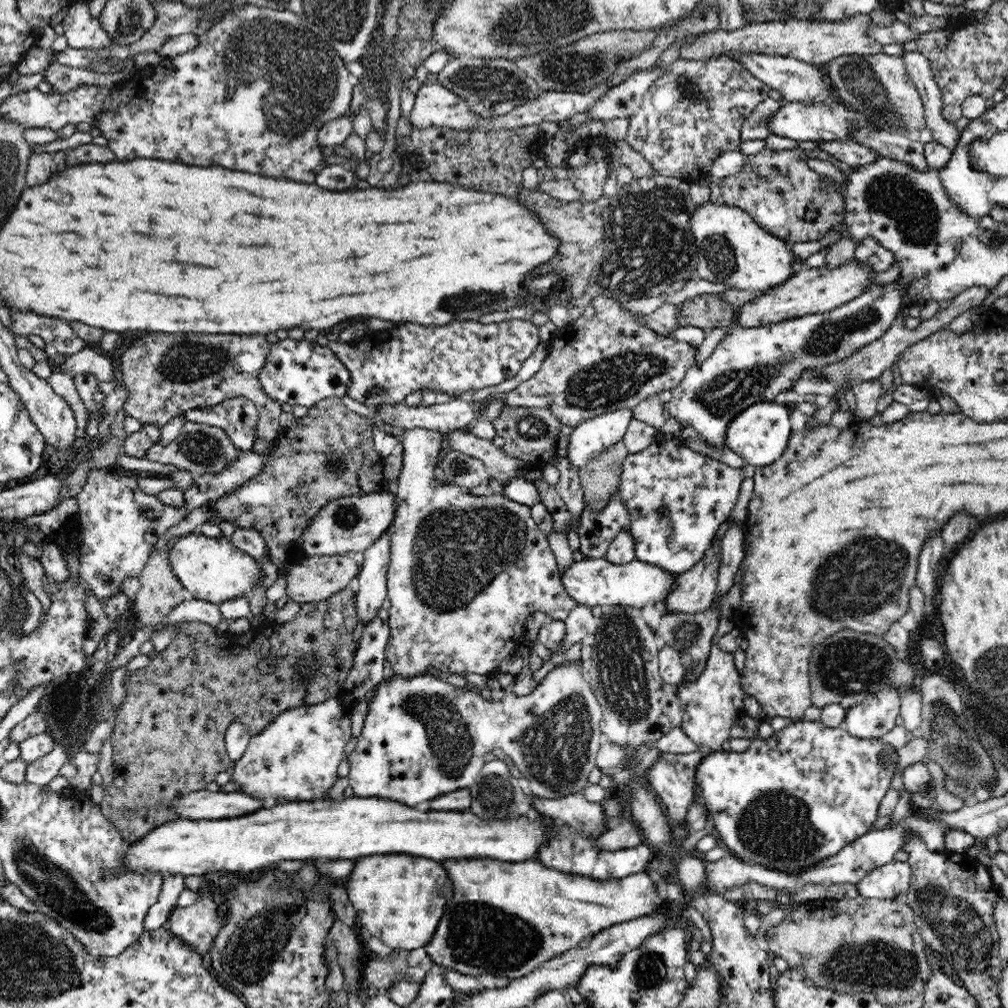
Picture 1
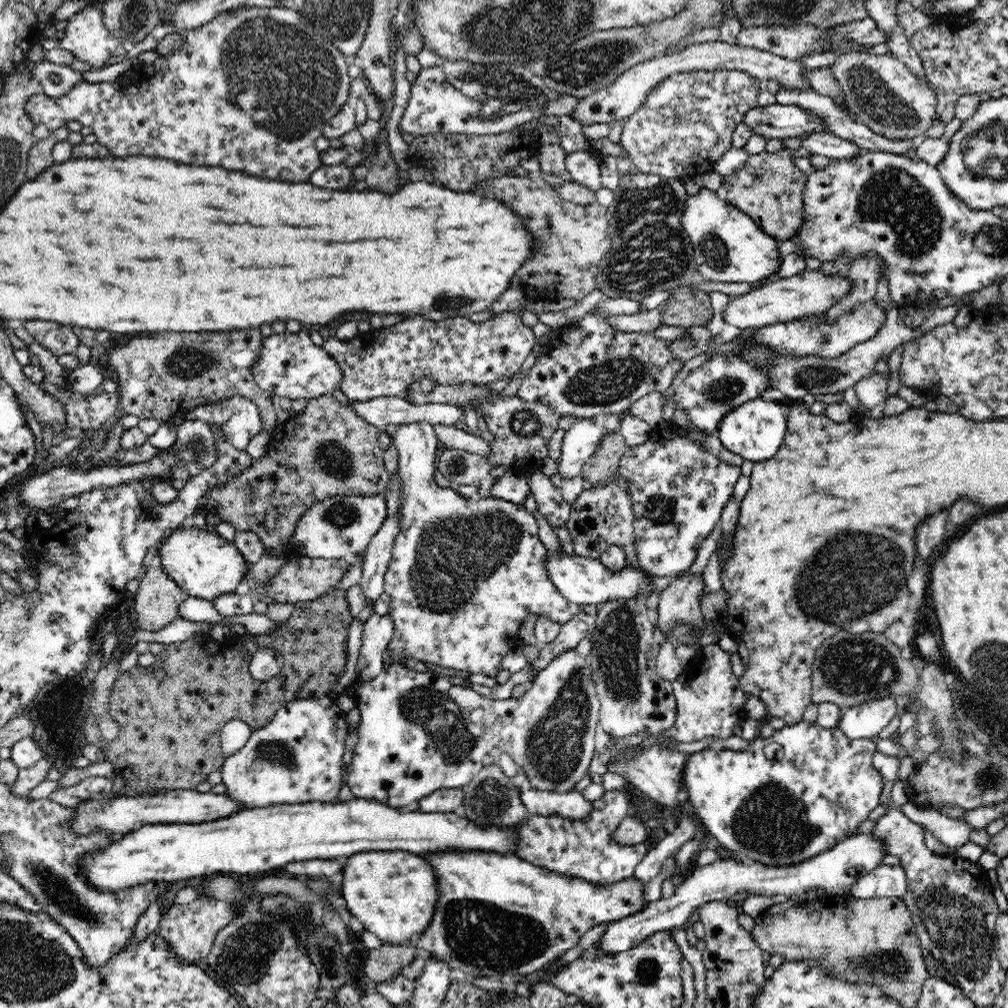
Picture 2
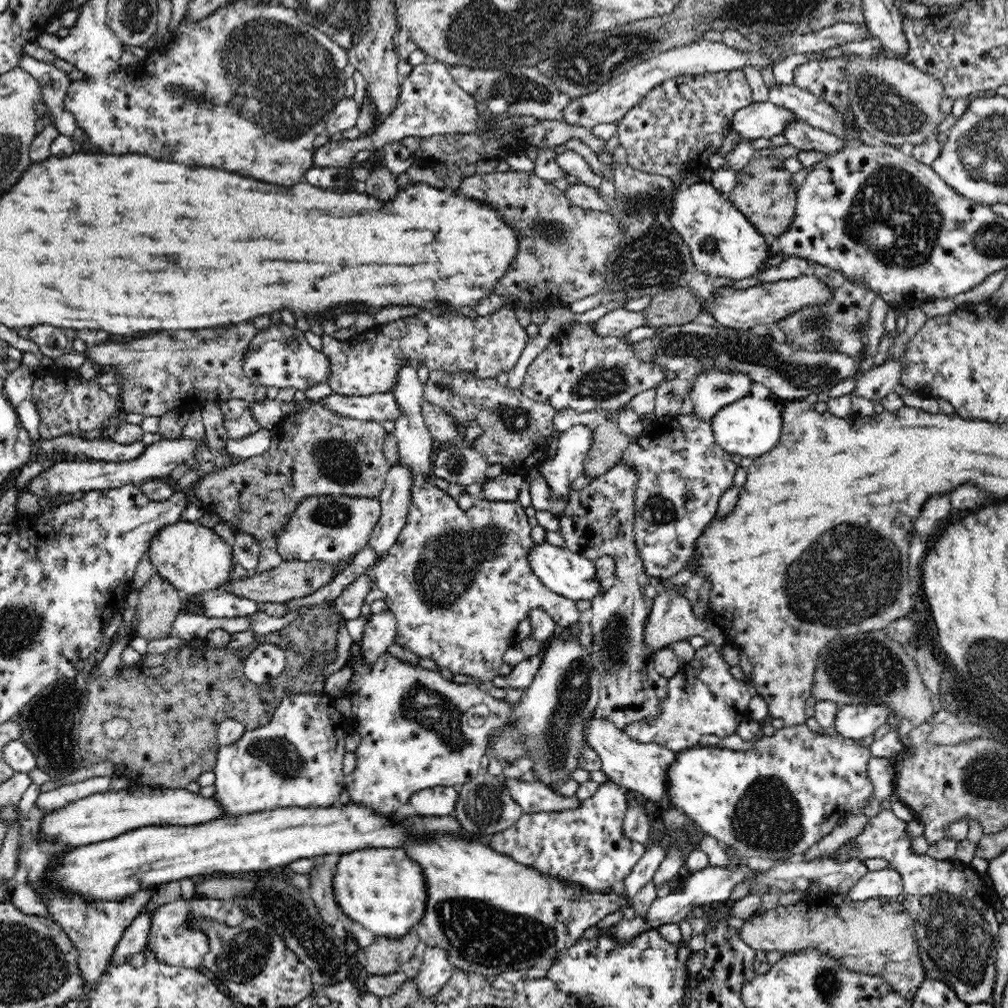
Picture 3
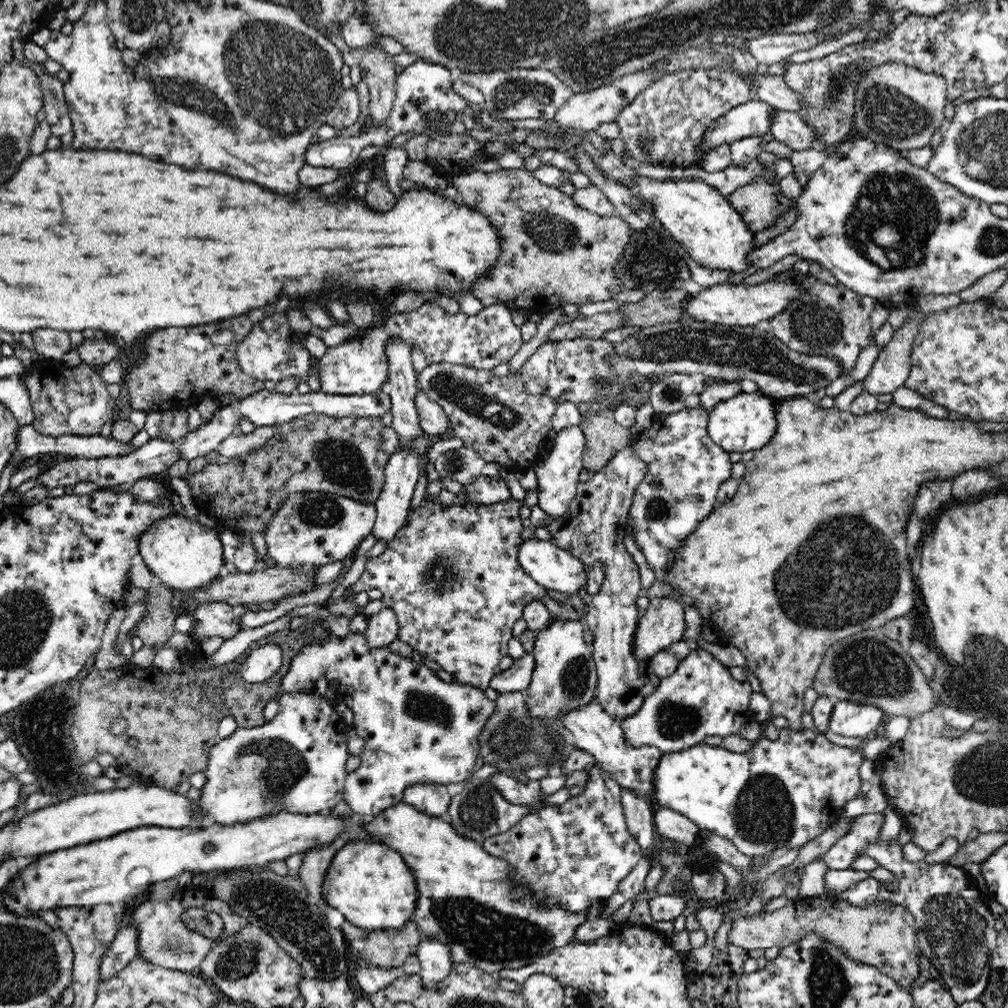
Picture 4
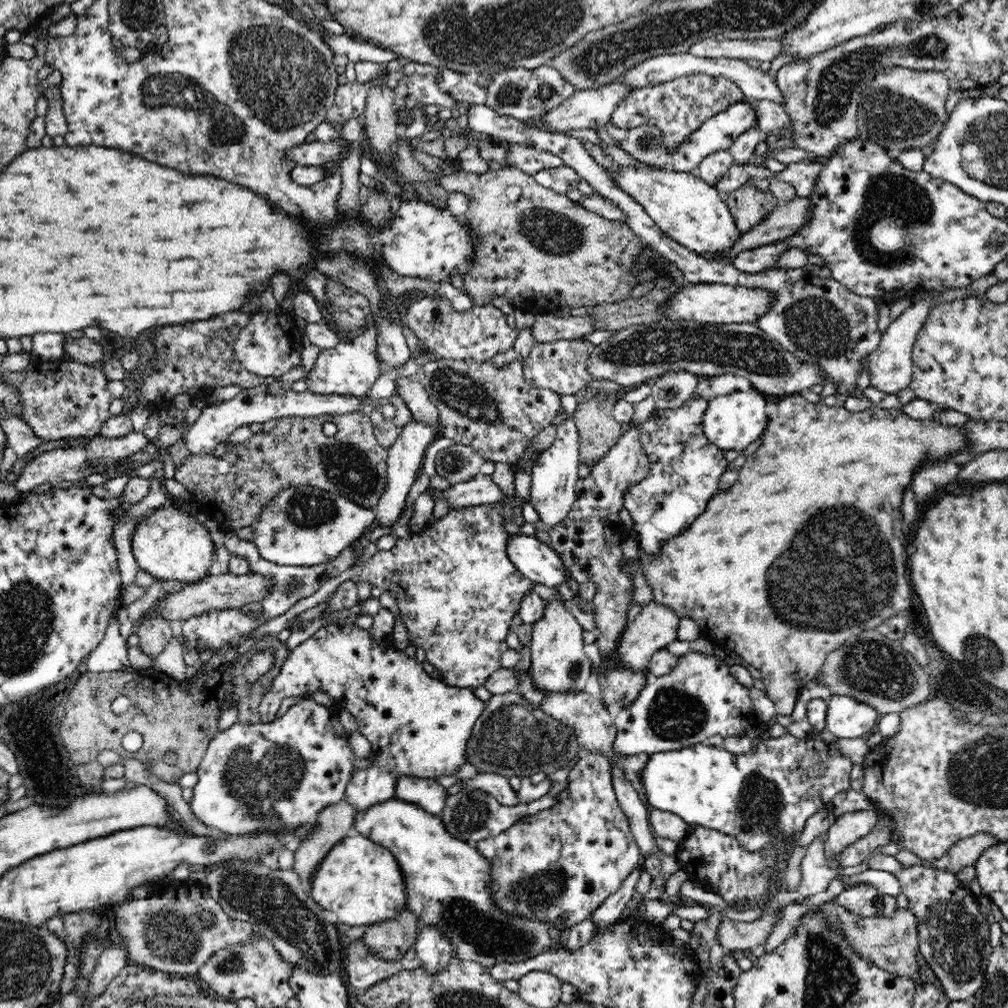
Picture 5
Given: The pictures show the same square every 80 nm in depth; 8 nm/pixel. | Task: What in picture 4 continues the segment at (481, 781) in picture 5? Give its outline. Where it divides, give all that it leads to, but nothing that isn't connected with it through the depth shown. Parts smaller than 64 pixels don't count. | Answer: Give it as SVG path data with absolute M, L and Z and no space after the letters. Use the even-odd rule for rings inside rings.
M500 773L490 776L488 782L496 787L498 793L510 804L529 806L535 811L546 808L545 799L548 796L541 792L539 780L530 780L527 784L521 784L516 777Z

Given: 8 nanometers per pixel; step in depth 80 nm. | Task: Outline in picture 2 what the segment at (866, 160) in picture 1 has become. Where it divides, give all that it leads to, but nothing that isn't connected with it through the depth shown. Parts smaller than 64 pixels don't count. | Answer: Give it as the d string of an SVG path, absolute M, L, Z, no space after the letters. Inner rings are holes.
M832 133L806 135L805 138L800 138L800 144L812 155L820 154L831 159L852 158L862 152L856 143L844 140Z

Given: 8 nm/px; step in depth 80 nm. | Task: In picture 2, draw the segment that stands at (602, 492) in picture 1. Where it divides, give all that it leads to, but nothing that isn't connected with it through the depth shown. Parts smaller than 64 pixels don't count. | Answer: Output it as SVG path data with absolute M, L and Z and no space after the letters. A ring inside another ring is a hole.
M619 432L606 435L580 472L586 488L601 487L609 483L618 474L619 462L626 449L625 438Z

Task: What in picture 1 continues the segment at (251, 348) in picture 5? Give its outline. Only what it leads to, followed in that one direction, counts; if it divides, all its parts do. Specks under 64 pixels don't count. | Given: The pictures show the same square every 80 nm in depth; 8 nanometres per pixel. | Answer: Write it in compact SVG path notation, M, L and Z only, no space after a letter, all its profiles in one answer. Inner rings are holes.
M279 340L270 344L270 352L265 366L259 373L262 388L265 393L280 403L301 404L312 408L322 399L341 398L348 395L352 376L338 354L324 346L311 344L308 340Z

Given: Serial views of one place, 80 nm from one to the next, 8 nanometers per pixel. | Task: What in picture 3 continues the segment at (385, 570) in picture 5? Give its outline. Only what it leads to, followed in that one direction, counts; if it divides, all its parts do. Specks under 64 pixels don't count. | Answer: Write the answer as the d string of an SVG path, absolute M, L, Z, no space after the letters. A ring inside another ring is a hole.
M404 366L400 376L398 376L398 384L394 391L391 393L396 397L396 402L401 406L400 408L400 418L396 420L395 430L392 435L396 437L398 441L399 450L399 460L404 463L406 467L410 468L408 471L412 471L412 485L410 486L410 505L407 508L407 518L404 528L400 531L399 537L395 540L394 546L388 550L386 558L378 560L370 565L364 574L361 574L353 583L350 583L336 600L333 600L333 608L335 611L345 618L345 620L351 620L359 617L361 613L361 607L363 605L364 599L370 592L373 585L377 585L382 592L385 592L384 602L387 604L388 610L394 613L395 619L397 620L396 626L396 636L394 642L409 648L414 654L417 654L422 658L430 658L434 660L435 664L438 666L446 666L448 670L451 670L453 674L466 674L466 676L472 676L473 682L481 685L483 687L488 687L491 685L493 678L496 678L500 674L500 666L502 666L502 656L504 652L512 646L512 644L518 644L516 639L516 627L519 622L522 622L524 618L529 617L529 612L536 610L537 608L542 608L546 611L554 622L562 628L574 624L578 621L578 616L580 613L576 607L576 602L567 599L566 597L560 596L558 593L552 592L534 573L534 568L531 564L532 550L536 548L536 543L530 538L530 530L532 528L533 520L528 518L526 513L524 513L524 507L516 501L492 501L486 500L484 498L476 499L472 507L468 510L463 510L458 506L457 501L450 497L444 489L440 489L435 485L435 480L428 478L430 473L433 471L434 455L436 454L439 446L436 443L435 438L432 433L426 428L426 423L424 423L424 418L422 417L422 400L424 400L424 384L418 379L416 371L411 370L410 366Z

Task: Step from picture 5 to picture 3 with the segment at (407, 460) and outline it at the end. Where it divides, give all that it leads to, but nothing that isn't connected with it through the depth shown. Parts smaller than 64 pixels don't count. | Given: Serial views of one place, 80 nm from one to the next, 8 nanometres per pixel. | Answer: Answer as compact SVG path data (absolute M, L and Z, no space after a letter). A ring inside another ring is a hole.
M396 461L389 468L385 487L378 499L381 503L381 518L369 538L370 550L376 552L375 562L386 558L404 528L407 508L410 505L410 486L412 471L404 463Z

